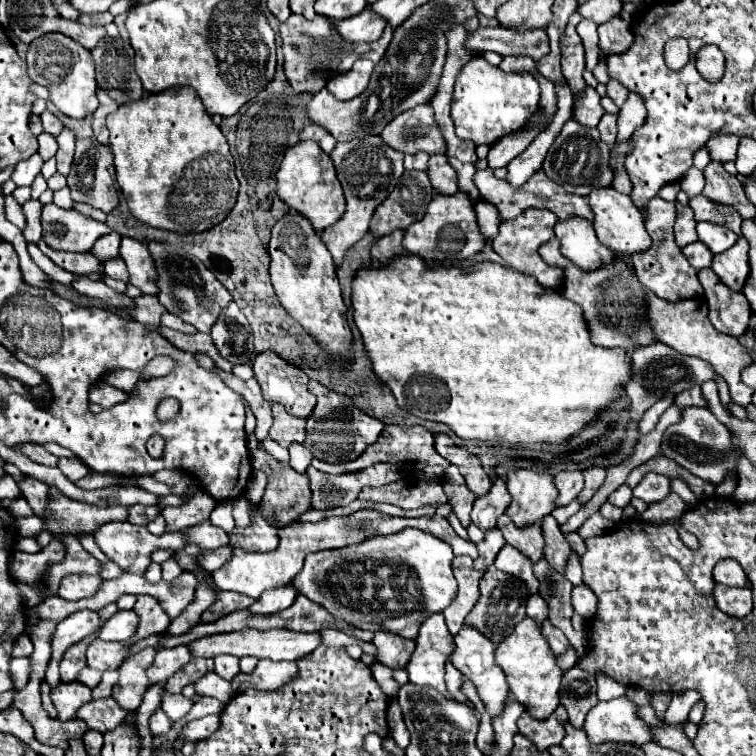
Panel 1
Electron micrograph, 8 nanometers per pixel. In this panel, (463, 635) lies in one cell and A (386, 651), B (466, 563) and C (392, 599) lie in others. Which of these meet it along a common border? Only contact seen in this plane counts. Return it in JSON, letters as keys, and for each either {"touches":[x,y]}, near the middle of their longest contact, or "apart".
{"A":"apart","B":{"touches":[459,629]},"C":"apart"}

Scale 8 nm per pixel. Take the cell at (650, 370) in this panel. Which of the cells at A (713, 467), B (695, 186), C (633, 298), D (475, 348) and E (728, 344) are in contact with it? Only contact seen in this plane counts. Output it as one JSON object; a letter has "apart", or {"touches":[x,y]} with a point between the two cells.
{"A":{"touches":[684,389]},"B":"apart","C":{"touches":[644,346]},"D":{"touches":[630,370]},"E":{"touches":[704,361]}}

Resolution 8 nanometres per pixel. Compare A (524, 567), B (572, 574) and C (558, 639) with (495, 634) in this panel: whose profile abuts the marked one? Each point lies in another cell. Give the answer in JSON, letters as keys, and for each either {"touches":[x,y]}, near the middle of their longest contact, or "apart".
{"A":{"touches":[515,576]},"B":"apart","C":"apart"}

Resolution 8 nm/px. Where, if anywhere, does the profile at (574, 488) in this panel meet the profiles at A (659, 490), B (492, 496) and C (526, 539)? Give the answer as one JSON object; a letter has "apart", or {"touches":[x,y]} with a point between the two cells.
{"A":"apart","B":"apart","C":"apart"}

